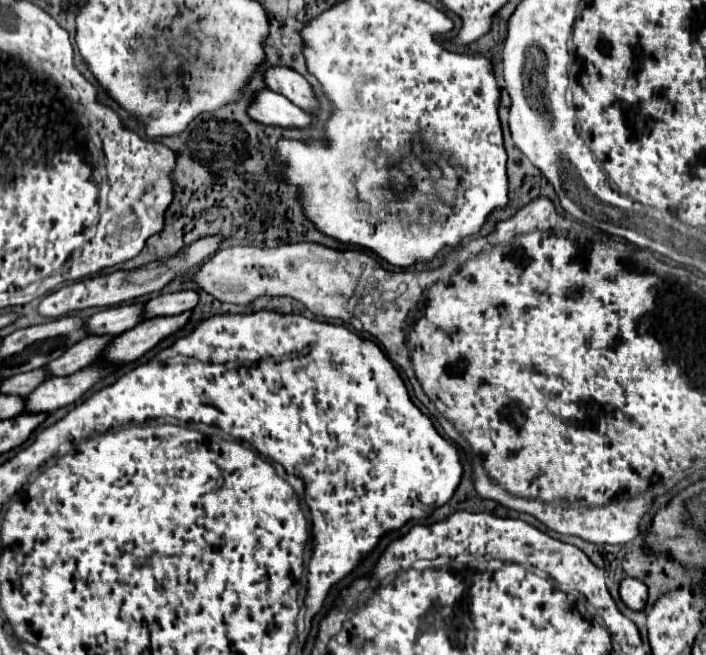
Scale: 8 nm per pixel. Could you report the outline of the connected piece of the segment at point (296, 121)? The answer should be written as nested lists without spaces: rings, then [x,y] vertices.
[[[271,89],[257,93],[253,105],[247,109],[251,117],[263,125],[273,127],[293,127],[293,129],[311,129],[315,125],[315,115],[303,111],[291,103],[285,95]]]

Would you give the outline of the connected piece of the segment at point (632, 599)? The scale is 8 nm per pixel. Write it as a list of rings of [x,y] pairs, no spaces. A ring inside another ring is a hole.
[[[627,577],[621,581],[621,599],[627,607],[639,611],[645,607],[647,603],[647,585],[641,581],[641,579],[635,579],[635,577]]]

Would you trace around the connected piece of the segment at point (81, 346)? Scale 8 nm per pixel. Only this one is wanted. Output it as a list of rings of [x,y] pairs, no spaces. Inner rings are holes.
[[[91,335],[85,337],[83,341],[75,343],[71,349],[67,349],[67,353],[63,353],[63,357],[59,357],[59,361],[51,361],[51,365],[47,365],[51,375],[71,375],[79,369],[83,369],[85,365],[95,363],[101,353],[107,349],[107,345],[111,345],[113,335]]]

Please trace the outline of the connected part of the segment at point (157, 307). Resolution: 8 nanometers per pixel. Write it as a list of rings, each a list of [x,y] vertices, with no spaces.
[[[181,289],[175,293],[163,293],[145,305],[145,319],[191,311],[197,303],[199,303],[197,289]]]

